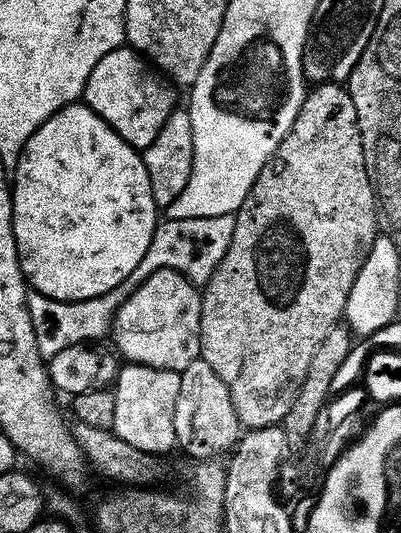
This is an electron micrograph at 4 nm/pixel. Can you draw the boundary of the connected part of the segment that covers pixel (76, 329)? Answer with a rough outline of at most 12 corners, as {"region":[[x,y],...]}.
{"region":[[234,214],[162,219],[143,262],[102,296],[27,291],[39,354],[108,337],[122,302],[160,268],[204,286]]}

